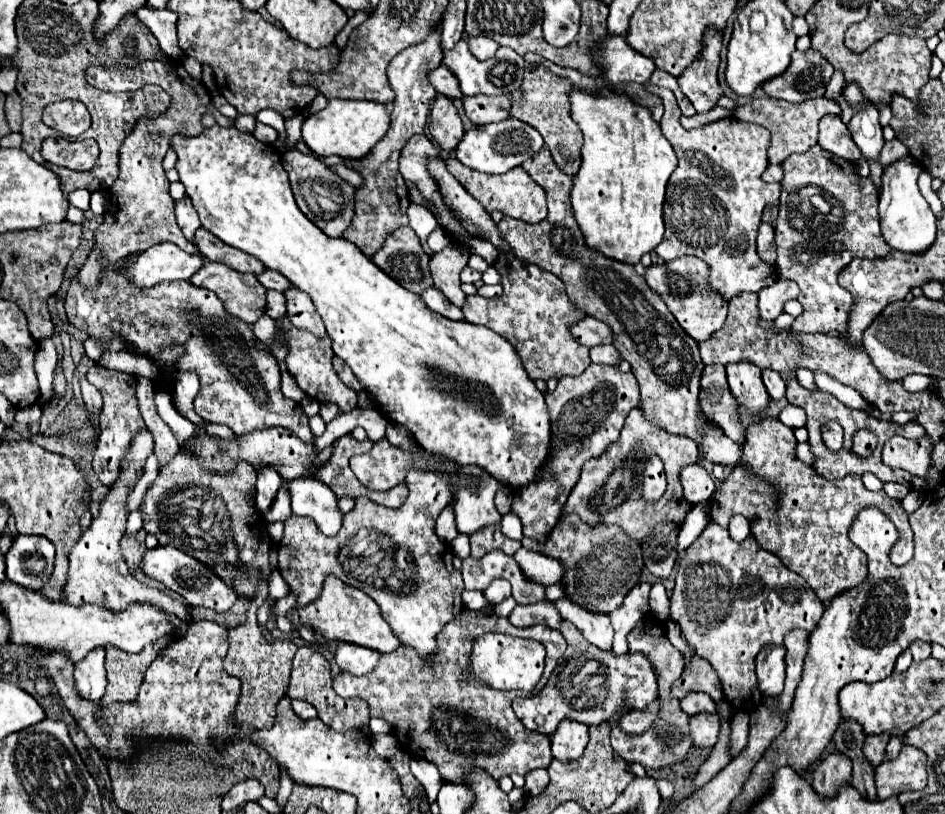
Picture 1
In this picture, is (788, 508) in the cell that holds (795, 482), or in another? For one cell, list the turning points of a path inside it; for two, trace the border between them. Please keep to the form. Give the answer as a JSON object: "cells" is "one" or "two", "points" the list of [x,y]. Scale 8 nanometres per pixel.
{"cells":"one","points":[[787,501]]}

